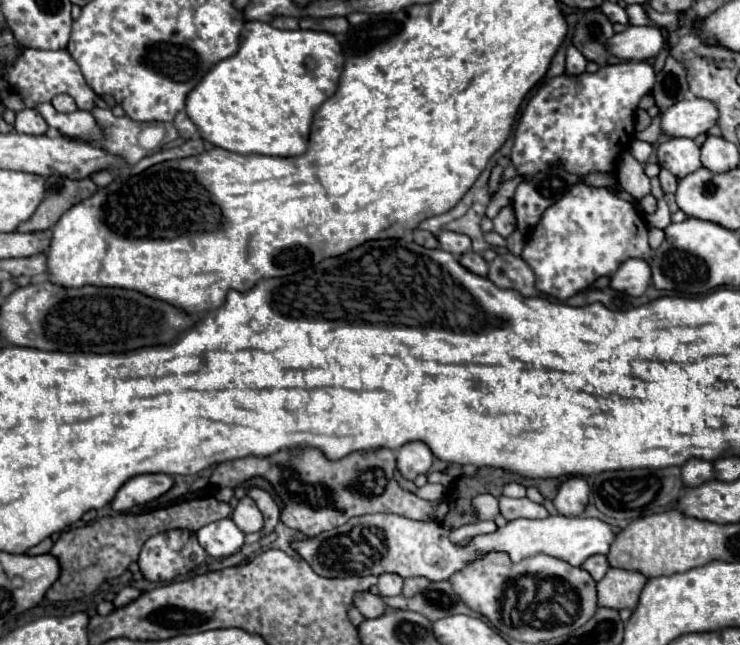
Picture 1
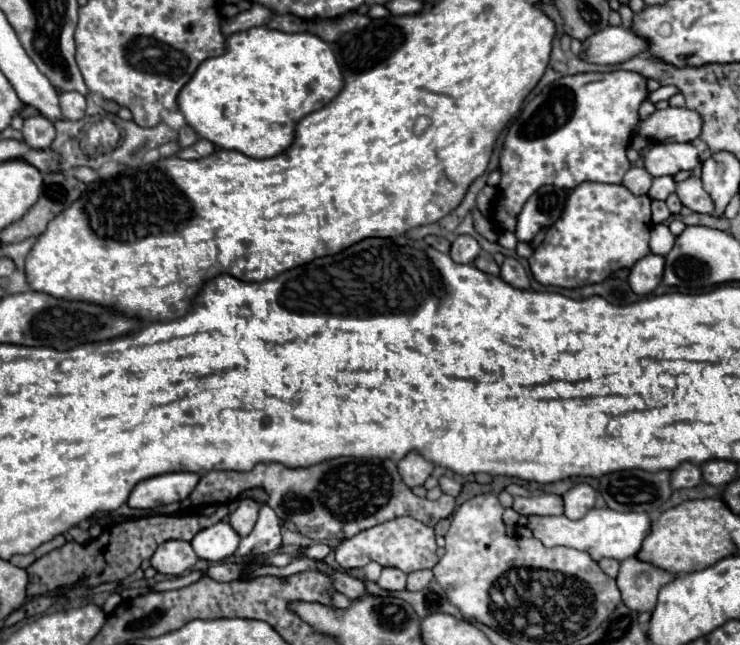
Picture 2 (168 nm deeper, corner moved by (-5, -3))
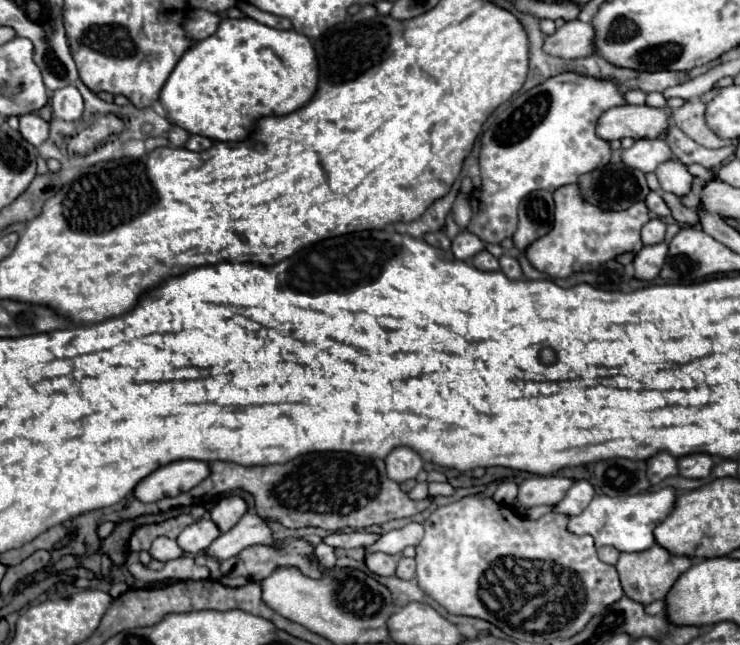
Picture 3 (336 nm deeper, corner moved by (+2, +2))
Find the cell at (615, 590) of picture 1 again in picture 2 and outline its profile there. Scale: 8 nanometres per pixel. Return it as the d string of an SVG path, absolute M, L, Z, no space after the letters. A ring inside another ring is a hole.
M636 557L624 559L620 563L620 573L616 585L622 595L622 603L632 611L652 611L656 605L656 595L660 587L670 583L674 575L656 569L650 563L642 563Z

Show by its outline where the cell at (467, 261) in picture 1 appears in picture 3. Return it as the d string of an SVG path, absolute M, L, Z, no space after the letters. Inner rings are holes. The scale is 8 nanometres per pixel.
M487 250L479 252L477 256L473 256L473 258L471 258L471 264L473 264L477 270L499 270L499 260L497 260L493 254L489 254Z

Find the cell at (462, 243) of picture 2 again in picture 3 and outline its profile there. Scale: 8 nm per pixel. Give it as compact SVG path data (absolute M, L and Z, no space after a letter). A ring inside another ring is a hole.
M459 232L457 238L453 240L453 246L451 246L455 258L465 260L465 262L469 262L483 248L485 248L485 242L479 236L471 234L471 232Z

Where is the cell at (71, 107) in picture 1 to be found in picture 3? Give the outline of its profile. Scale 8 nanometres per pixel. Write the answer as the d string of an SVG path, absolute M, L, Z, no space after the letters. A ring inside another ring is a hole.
M65 86L53 92L51 98L53 116L59 120L79 120L83 114L83 98L75 86Z

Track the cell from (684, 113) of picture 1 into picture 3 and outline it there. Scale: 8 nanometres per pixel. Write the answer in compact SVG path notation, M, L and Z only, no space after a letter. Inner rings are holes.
M615 106L605 110L597 120L597 136L601 140L621 140L631 136L641 138L659 138L667 130L667 112L651 106Z

